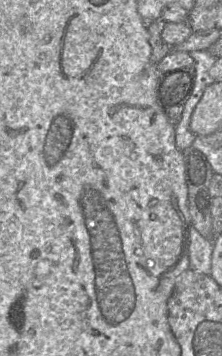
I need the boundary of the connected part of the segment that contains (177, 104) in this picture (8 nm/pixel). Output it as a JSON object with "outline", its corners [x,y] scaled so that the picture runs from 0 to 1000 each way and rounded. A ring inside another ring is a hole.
{"outline":[[[874,183],[847,194],[721,208],[716,284],[779,351],[802,348],[815,337],[829,295],[869,244],[874,216]]]}

